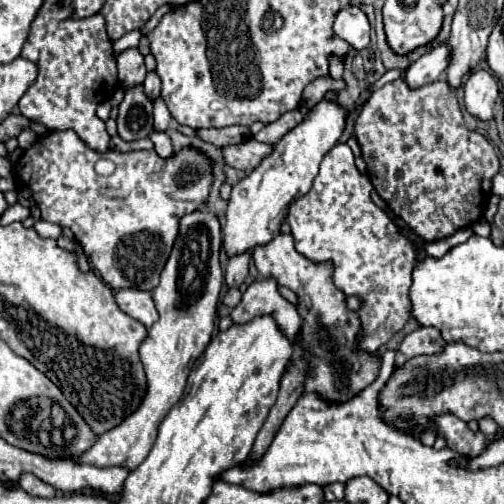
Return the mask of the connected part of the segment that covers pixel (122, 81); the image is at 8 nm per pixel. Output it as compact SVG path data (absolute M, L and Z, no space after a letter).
M127 49L117 55L117 81L123 89L133 89L145 81L143 55L137 49Z

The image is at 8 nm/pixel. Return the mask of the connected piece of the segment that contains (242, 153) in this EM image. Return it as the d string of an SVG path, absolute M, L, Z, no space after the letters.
M245 139L237 145L225 145L223 147L223 161L229 167L247 171L247 169L257 167L271 151L273 151L271 145L259 143L255 139Z

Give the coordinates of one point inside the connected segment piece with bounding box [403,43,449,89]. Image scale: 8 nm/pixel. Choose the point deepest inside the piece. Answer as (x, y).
(430, 67)

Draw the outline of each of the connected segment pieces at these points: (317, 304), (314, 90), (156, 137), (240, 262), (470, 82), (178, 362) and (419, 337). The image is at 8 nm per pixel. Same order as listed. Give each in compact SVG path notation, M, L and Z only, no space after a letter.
M289 233L277 235L263 247L255 247L253 261L261 277L273 277L277 285L289 287L299 299L297 311L303 325L295 335L293 345L299 343L307 353L303 357L309 365L309 373L303 383L303 393L319 393L319 397L327 403L345 403L369 387L379 375L381 357L367 351L357 351L357 335L361 333L359 313L347 309L345 293L335 287L331 261L313 263L305 255L297 253Z
M329 75L319 77L307 87L307 91L303 91L303 105L307 109L311 109L315 103L318 103L325 97L327 91L339 92L343 87L345 87L345 81L342 79L331 79Z
M153 131L153 133L149 135L149 139L153 141L155 151L157 151L159 157L167 159L167 157L173 155L173 145L171 145L171 139L167 137L167 133L157 133L157 131Z
M243 253L243 255L237 255L237 257L231 257L227 267L225 267L225 283L227 287L239 287L247 275L249 275L249 259L251 255L249 253Z
M475 71L471 73L471 77L465 83L465 109L481 119L481 121L489 121L493 119L493 107L495 107L495 99L499 97L497 91L497 81L489 71Z
M201 205L201 209L187 213L179 219L179 235L173 243L171 255L169 255L163 271L161 271L161 283L153 291L153 301L155 301L155 307L159 311L159 321L149 329L149 335L141 345L141 361L143 361L145 375L147 375L147 395L145 395L141 407L131 417L127 417L115 429L99 435L99 439L97 439L99 443L95 443L89 451L85 451L79 457L79 463L87 463L87 465L95 465L95 467L119 465L119 467L133 471L149 455L149 451L155 443L159 423L163 421L167 411L179 401L179 395L183 395L183 387L187 385L187 375L191 373L195 359L205 351L207 343L211 341L211 335L215 329L215 317L217 317L217 301L219 301L219 293L223 287L223 271L219 265L219 249L221 249L221 225L219 225L217 215L209 213Z
M419 327L413 333L405 335L405 339L401 341L401 345L397 349L397 357L395 357L395 369L403 367L405 361L409 361L411 357L441 353L445 345L447 345L447 341L441 337L439 329Z

